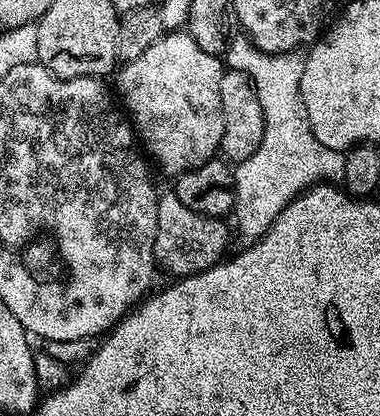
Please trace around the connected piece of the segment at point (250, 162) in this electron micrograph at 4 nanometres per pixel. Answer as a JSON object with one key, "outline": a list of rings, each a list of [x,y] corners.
{"outline":[[[246,36],[235,37],[230,44],[230,49],[224,55],[225,65],[229,69],[243,70],[250,74],[256,88],[256,96],[260,100],[260,108],[264,112],[262,146],[256,148],[256,152],[252,152],[252,156],[248,160],[237,163],[233,167],[234,209],[232,218],[238,221],[237,237],[239,234],[244,240],[243,243],[246,244],[259,242],[268,232],[268,228],[272,228],[276,216],[280,216],[280,212],[284,212],[284,208],[293,198],[321,182],[337,183],[344,172],[345,153],[332,148],[324,148],[316,140],[314,134],[307,132],[310,121],[308,120],[308,112],[304,108],[304,100],[300,96],[300,76],[302,75],[303,61],[303,55],[298,52],[265,54],[264,51],[258,50]]]}

